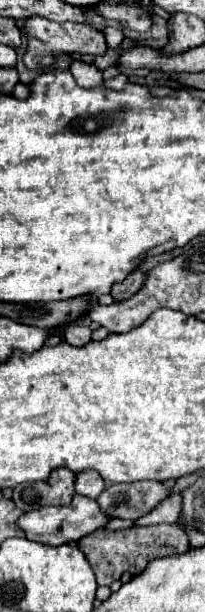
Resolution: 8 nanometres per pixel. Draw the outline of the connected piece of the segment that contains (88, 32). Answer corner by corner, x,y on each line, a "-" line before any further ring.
32,16
28,20
22,22
22,28
26,32
28,44
26,44
26,52
24,52
24,64
30,70
40,70
40,68
50,68
54,62
54,56
58,54
90,54
90,56
98,56
98,54
106,54
106,38
102,32
98,32
96,28
88,26
88,24
74,24
74,22
52,22
48,18
40,18
40,16

